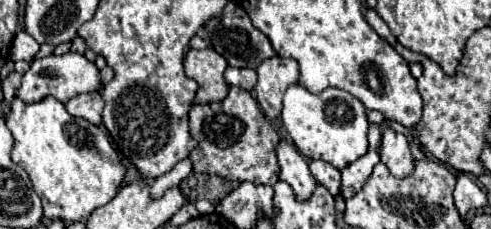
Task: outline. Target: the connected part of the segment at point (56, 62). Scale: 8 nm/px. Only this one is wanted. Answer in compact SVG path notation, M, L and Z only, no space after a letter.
M65 53L59 57L49 55L49 57L33 61L29 71L23 77L21 87L17 89L17 99L25 101L25 103L33 103L33 101L41 101L47 95L51 95L57 101L65 103L81 93L91 93L91 91L99 91L99 89L101 89L101 79L99 79L99 69L95 67L95 63L87 61L79 53Z

